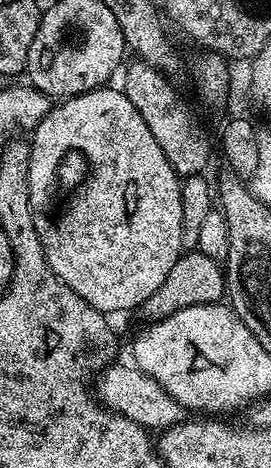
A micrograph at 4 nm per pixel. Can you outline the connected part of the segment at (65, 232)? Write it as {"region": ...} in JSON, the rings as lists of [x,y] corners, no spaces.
{"region":[[[101,88],[91,90],[85,94],[75,94],[72,98],[57,101],[48,115],[31,131],[30,141],[32,151],[30,152],[30,208],[32,215],[36,217],[36,227],[42,240],[42,248],[46,252],[46,260],[50,268],[61,280],[68,285],[70,290],[78,292],[86,304],[90,304],[101,314],[113,316],[119,310],[139,311],[144,301],[157,292],[162,287],[162,282],[166,280],[171,268],[182,254],[186,247],[182,240],[182,196],[180,195],[181,177],[176,169],[166,160],[162,148],[158,148],[158,140],[154,140],[154,132],[142,120],[138,108],[126,97],[123,89],[108,90]]]}

